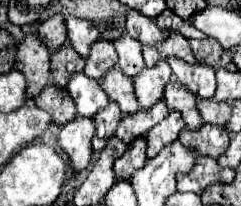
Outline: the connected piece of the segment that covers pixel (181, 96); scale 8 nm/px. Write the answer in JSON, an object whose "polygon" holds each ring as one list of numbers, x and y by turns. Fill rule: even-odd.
{"polygon":[[171,80,165,86,165,96,163,98,165,98,169,110,179,110,183,114,183,120,191,130,195,130,203,124,201,114,197,112,197,106,195,106,195,96,185,86,177,84,177,80]]}

